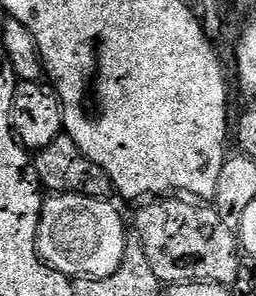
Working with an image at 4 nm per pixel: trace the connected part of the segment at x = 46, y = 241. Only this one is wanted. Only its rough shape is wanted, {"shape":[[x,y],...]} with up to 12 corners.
{"shape":[[45,196],[36,248],[70,279],[124,258],[113,202]]}

